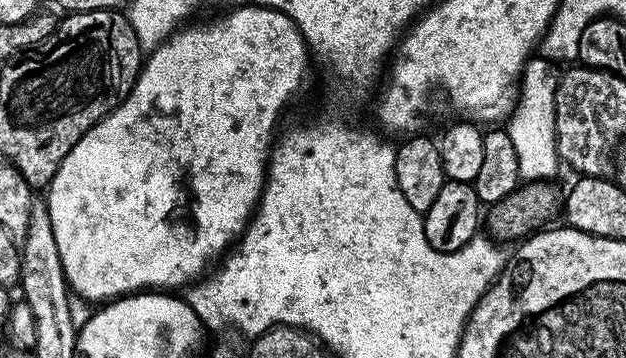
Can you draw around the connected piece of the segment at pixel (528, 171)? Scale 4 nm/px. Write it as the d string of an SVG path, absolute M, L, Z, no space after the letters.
M532 56L523 65L523 77L519 84L519 96L511 117L506 119L505 129L509 140L513 140L513 149L517 152L519 177L524 183L554 179L554 174L561 167L561 159L555 147L555 89L560 75L555 74L556 67L542 56Z

